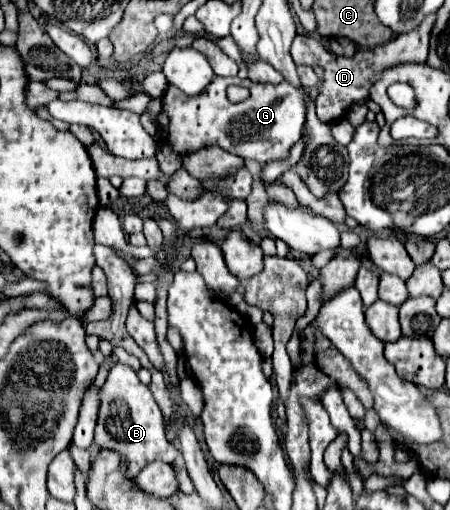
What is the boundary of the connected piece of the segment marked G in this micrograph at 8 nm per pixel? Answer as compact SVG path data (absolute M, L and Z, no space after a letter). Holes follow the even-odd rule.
M216 77L212 87L208 87L208 91L196 99L188 99L180 89L168 87L162 97L162 113L158 121L162 139L170 143L178 155L200 147L218 145L224 151L244 159L268 163L268 159L282 159L288 155L292 143L302 137L304 119L304 91L288 81L278 85L258 85L250 79L242 81L240 77ZM230 85L242 85L250 89L250 97L242 103L230 103L226 97L226 89Z

